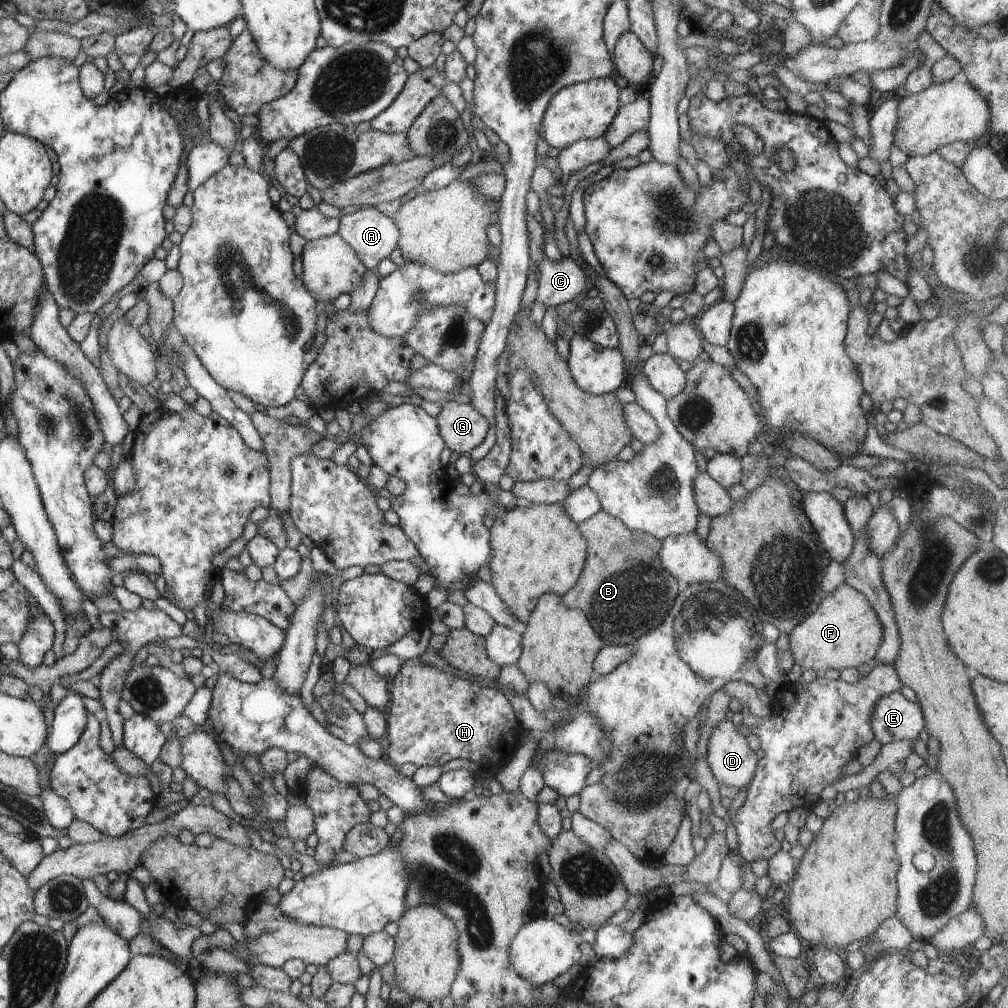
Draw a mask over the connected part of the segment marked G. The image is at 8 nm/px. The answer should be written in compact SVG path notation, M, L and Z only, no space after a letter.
M447 401L435 420L445 446L460 455L469 456L488 434L488 421L470 404Z

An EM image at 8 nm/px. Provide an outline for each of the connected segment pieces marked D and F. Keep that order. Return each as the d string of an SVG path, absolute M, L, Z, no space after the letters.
M730 717L712 730L707 744L707 762L720 784L740 790L748 786L758 766L758 756Z
M846 584L826 592L826 596L820 601L815 611L812 611L800 624L797 624L789 632L789 645L796 664L802 666L802 670L814 670L823 675L830 668L842 670L845 668L858 668L864 662L873 662L878 647L881 646L883 628L879 616L872 610L868 599L854 587Z

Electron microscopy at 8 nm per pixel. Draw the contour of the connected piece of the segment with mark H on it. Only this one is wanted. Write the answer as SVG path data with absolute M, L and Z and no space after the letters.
M416 658L403 661L402 668L392 680L390 694L392 699L389 702L390 714L383 756L396 768L406 762L413 762L417 767L442 767L450 760L464 758L477 762L481 769L496 772L512 760L522 726L510 699L500 689L437 669Z

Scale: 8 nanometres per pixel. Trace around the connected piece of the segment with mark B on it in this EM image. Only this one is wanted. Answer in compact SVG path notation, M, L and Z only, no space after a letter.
M600 510L593 517L578 525L580 534L587 542L587 555L578 582L561 598L562 604L569 608L581 610L608 645L628 646L638 636L646 635L664 620L680 592L678 581L660 566L659 550L662 541L651 534L631 531L624 523Z

